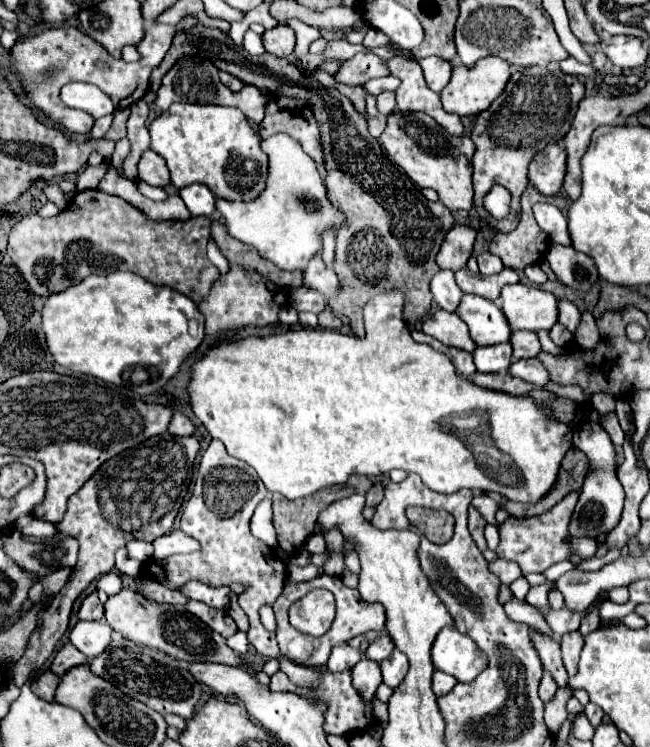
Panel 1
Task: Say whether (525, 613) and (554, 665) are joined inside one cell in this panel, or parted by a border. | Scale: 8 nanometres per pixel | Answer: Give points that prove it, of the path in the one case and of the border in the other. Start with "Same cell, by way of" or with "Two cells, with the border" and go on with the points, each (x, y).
Two cells, with the border (532, 632), (538, 631), (540, 634), (549, 637), (555, 637)

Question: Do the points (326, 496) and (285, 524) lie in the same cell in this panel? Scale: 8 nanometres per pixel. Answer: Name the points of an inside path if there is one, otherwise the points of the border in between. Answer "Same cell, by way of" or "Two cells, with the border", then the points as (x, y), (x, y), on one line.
Same cell, by way of (306, 513)

